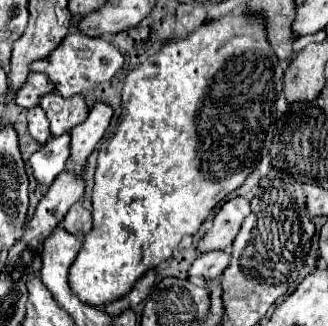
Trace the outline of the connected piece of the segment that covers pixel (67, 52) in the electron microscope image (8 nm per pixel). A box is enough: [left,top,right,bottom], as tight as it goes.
[31,31,123,97]

